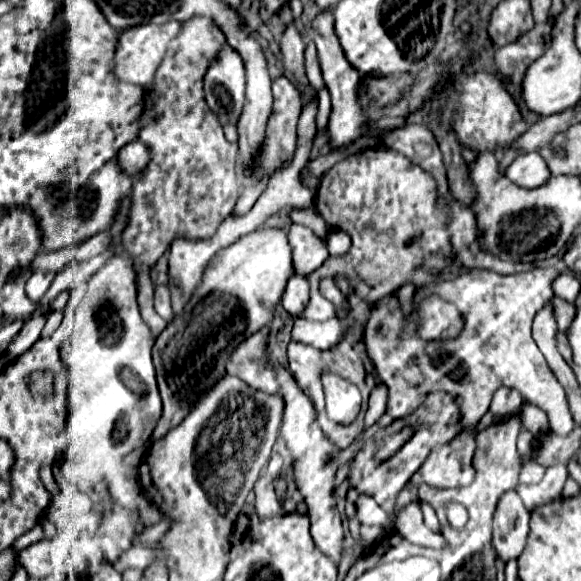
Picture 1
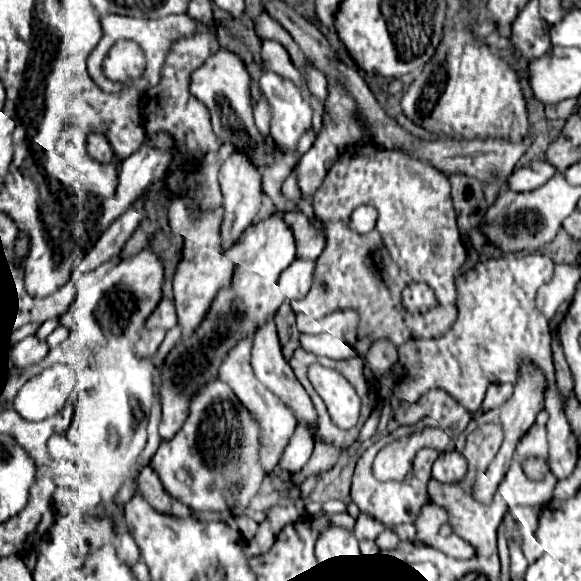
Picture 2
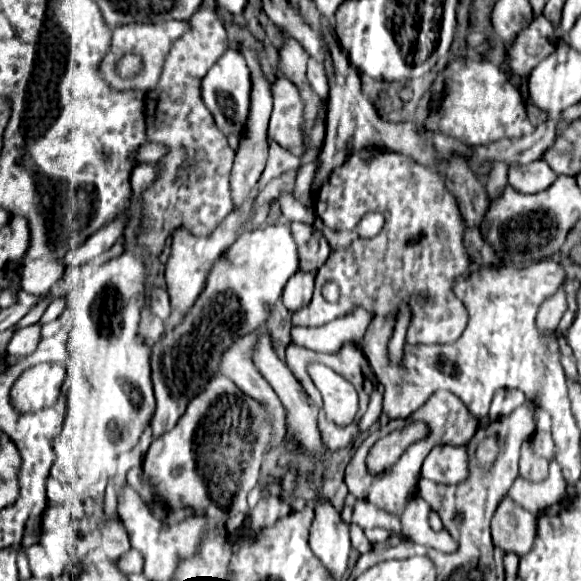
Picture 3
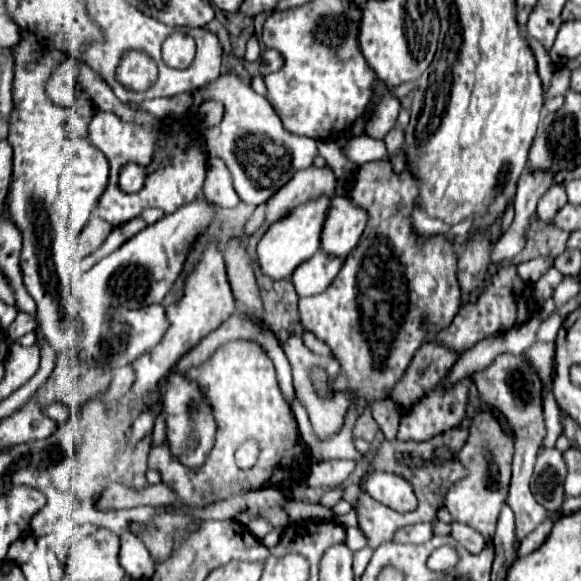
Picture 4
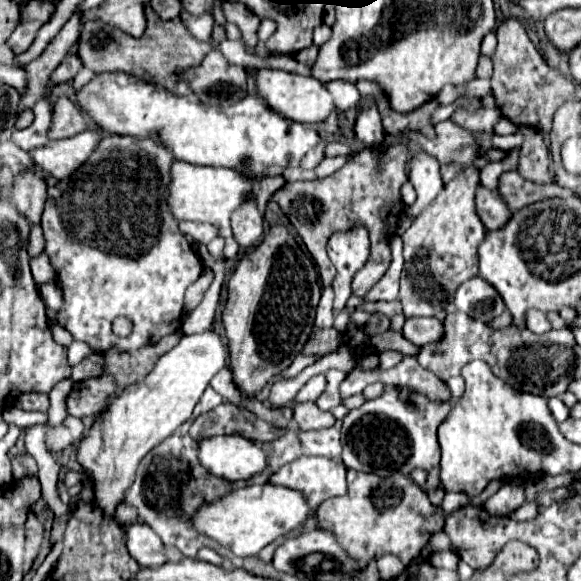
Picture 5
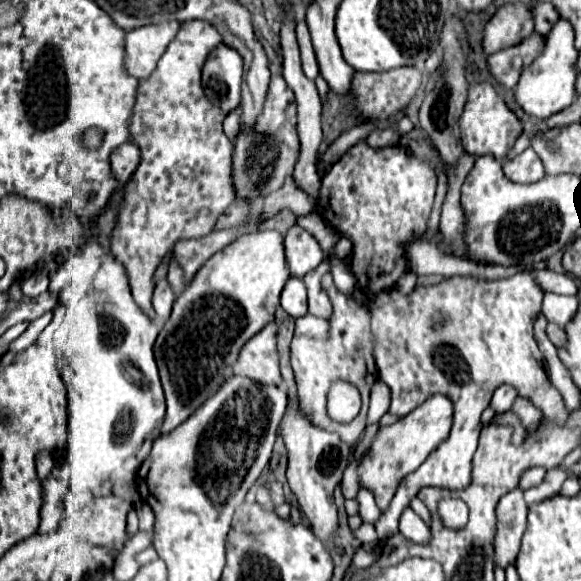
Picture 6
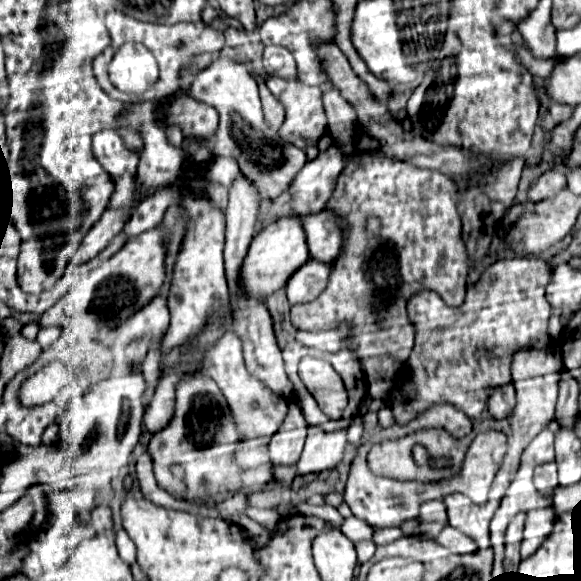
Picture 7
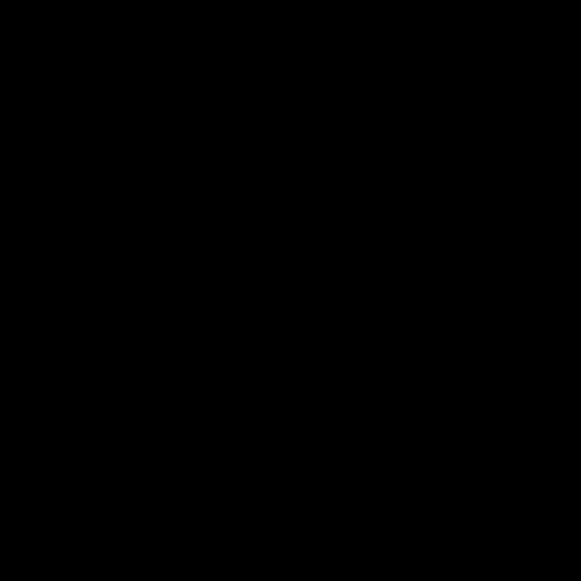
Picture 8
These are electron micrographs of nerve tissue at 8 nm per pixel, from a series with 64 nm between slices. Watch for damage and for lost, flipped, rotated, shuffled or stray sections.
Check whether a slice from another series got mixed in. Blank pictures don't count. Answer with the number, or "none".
5

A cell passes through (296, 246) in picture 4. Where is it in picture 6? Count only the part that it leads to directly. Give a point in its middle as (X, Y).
(235, 296)

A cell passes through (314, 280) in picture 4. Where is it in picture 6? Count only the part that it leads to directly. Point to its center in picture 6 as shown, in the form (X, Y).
(294, 300)

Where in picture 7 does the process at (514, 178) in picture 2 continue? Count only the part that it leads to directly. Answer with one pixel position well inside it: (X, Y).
(547, 185)

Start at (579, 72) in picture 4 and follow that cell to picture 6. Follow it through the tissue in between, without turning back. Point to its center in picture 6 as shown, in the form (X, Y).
(547, 88)

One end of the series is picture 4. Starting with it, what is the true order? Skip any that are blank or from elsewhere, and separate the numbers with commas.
4, 7, 2, 3, 1, 6

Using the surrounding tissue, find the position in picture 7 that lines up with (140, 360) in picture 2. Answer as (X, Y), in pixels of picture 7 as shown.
(133, 354)

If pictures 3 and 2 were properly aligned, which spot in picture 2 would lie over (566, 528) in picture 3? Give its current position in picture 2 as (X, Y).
(559, 522)

